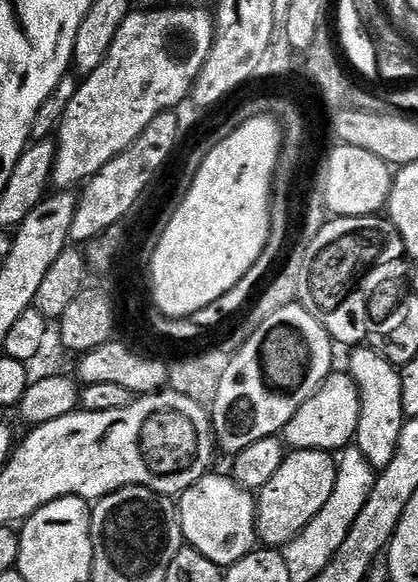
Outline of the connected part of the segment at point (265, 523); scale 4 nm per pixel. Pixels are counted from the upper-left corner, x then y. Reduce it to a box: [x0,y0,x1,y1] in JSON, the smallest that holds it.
[256,449,337,547]

